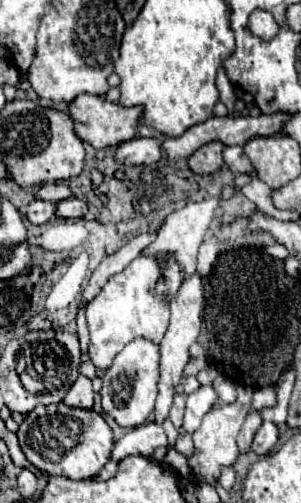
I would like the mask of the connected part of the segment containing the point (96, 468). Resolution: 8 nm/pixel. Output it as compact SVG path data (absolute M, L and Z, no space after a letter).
M62 403L40 405L30 411L18 429L20 447L26 459L40 471L50 475L64 475L70 479L92 479L110 459L114 437L110 425L96 411L72 409Z

